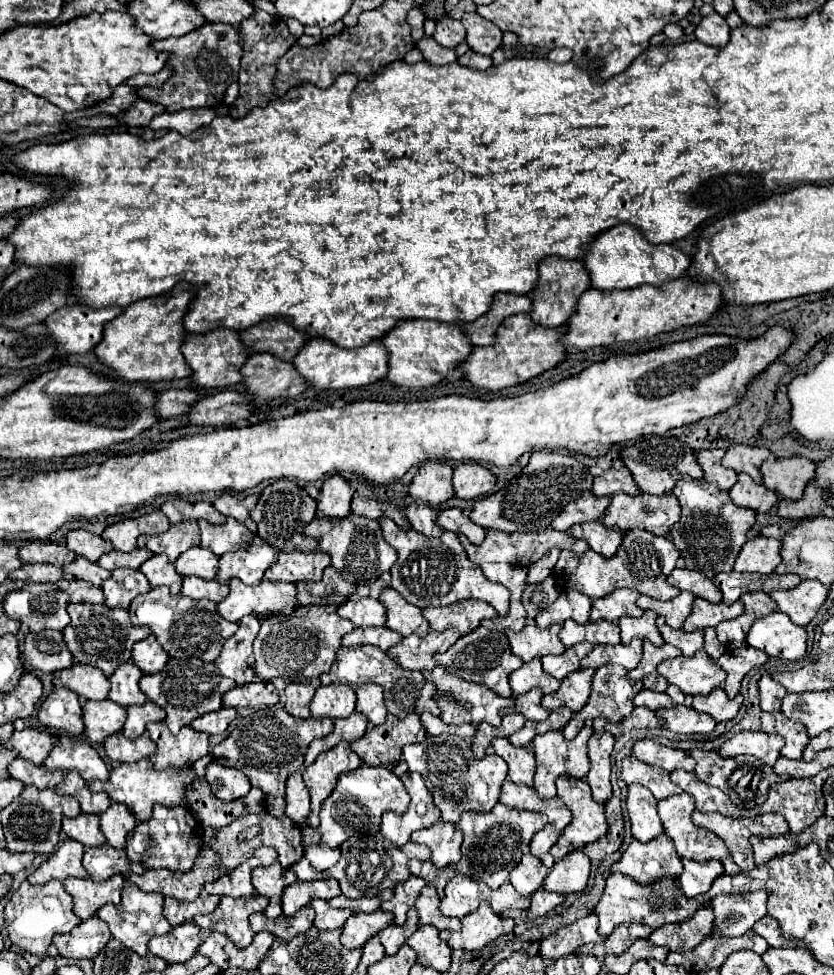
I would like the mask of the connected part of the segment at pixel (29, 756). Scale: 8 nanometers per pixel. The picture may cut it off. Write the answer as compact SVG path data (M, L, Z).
M23 729L23 731L15 731L13 737L5 743L5 747L15 749L19 757L35 765L43 765L45 757L49 755L49 749L53 747L53 737L47 731Z

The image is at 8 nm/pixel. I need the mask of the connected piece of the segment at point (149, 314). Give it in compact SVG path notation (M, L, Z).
M181 283L177 289L149 299L139 299L123 309L113 321L105 323L103 339L93 349L97 361L115 373L115 379L127 383L157 383L189 377L191 371L185 365L185 359L179 351L185 331L181 319L187 311L187 305L193 297L193 289Z

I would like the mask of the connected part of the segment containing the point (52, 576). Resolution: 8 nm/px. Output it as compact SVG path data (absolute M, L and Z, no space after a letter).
M23 563L17 571L9 573L9 579L17 581L37 581L37 583L57 583L63 579L63 569L57 565L39 565L39 563Z

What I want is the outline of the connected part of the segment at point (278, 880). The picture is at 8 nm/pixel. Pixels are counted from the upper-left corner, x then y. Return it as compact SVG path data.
M279 863L269 867L255 867L253 869L253 887L259 895L269 897L269 905L265 909L267 917L279 917L281 911L281 893L287 885L297 881L291 869L283 869Z

